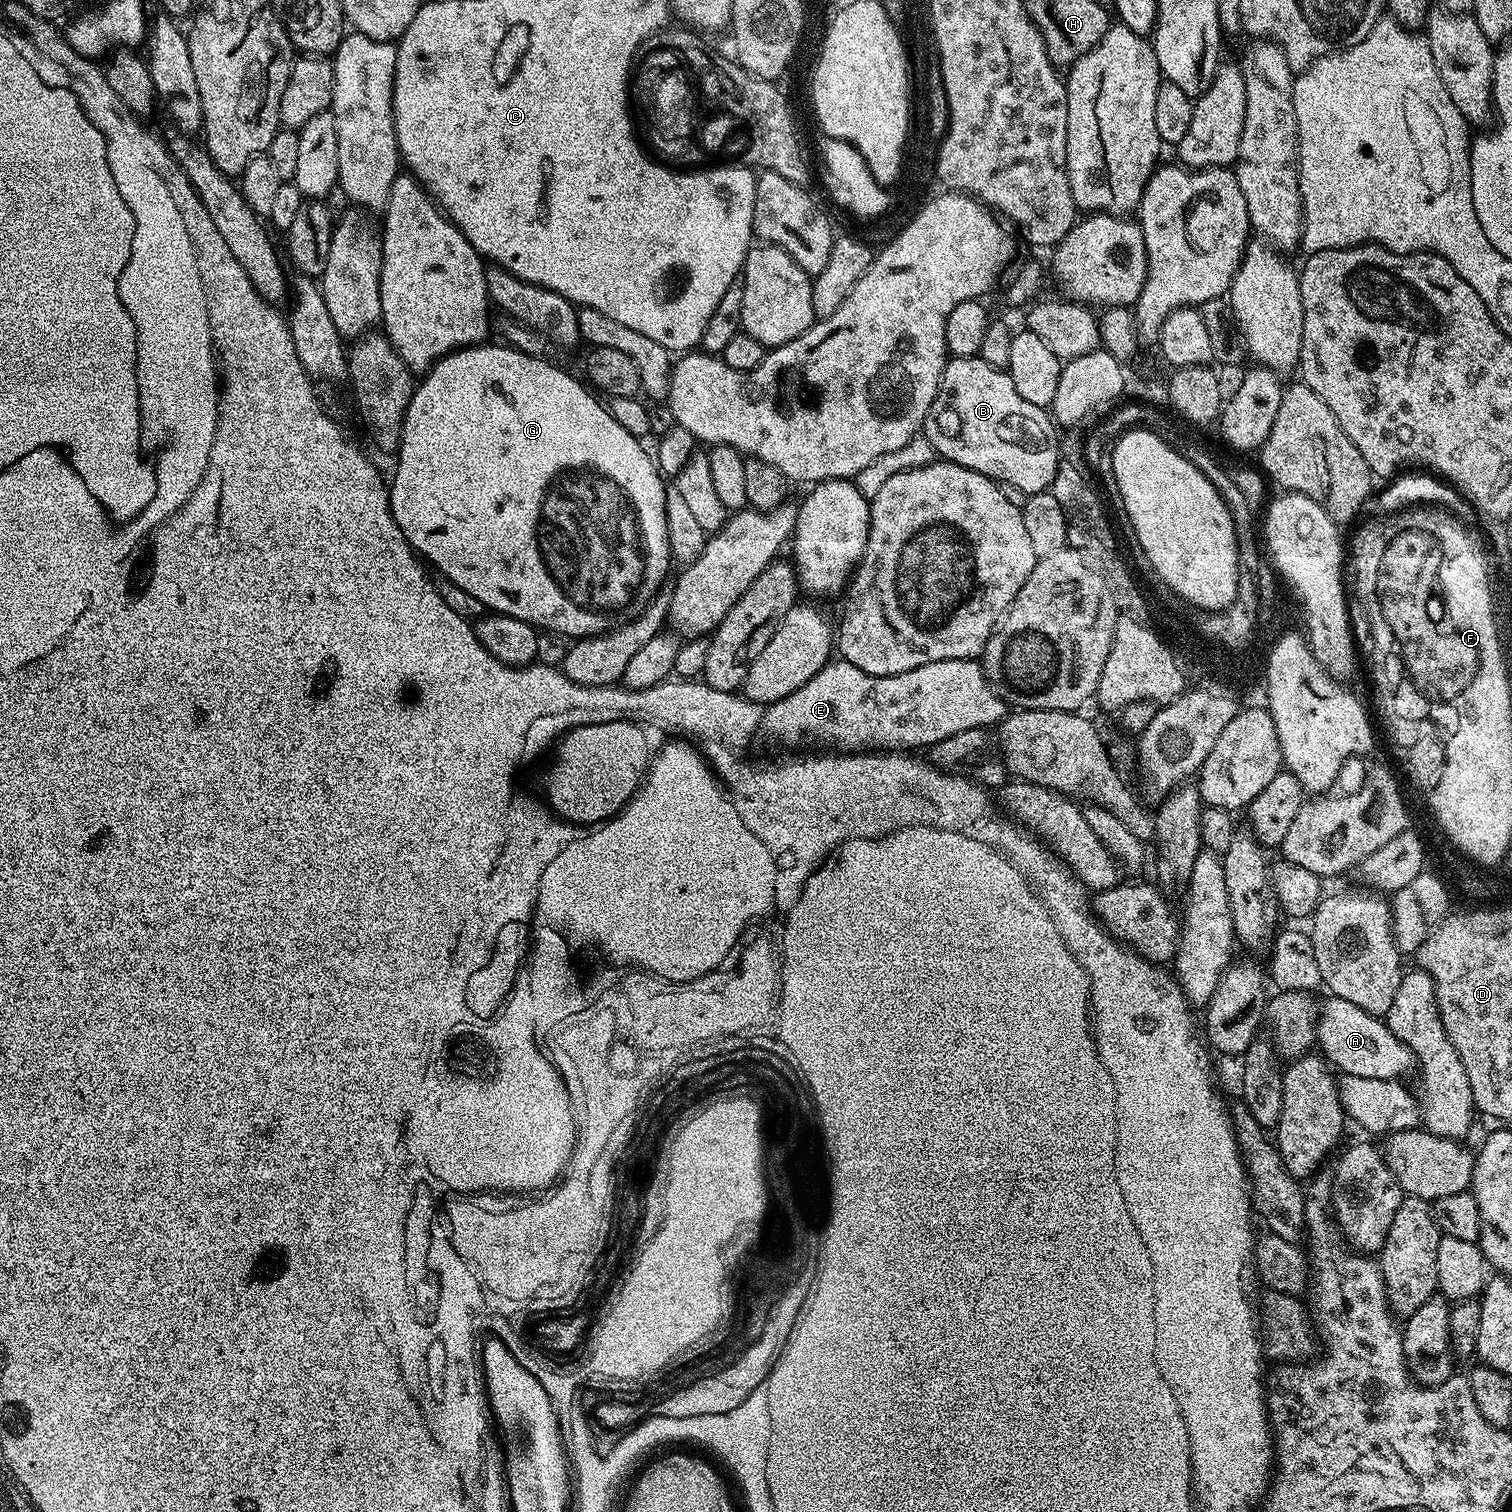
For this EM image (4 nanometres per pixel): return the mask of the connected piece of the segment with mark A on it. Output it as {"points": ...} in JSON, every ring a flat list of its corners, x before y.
{"points":[[1344,994,1321,1003,1317,1015,1317,1043,1333,1067,1351,1076,1399,1079,1415,1067,1412,1051,1390,1030,1384,1021]]}

